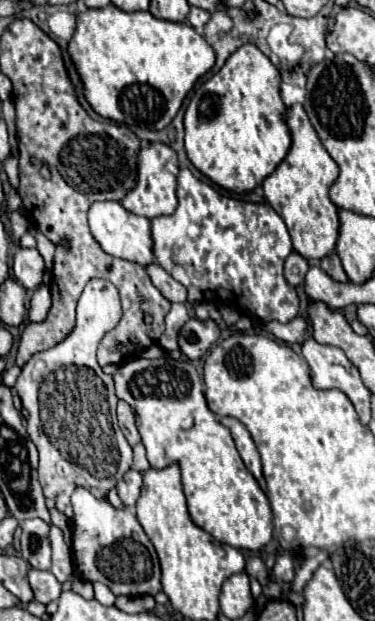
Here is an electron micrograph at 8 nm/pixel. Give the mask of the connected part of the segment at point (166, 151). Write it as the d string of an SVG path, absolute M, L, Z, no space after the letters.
M143 144L141 152L139 152L139 180L137 186L125 196L125 200L121 202L123 208L127 208L129 212L137 214L137 216L145 216L145 218L157 218L157 216L167 216L171 212L175 212L177 208L177 154L173 148L165 146L165 144Z

